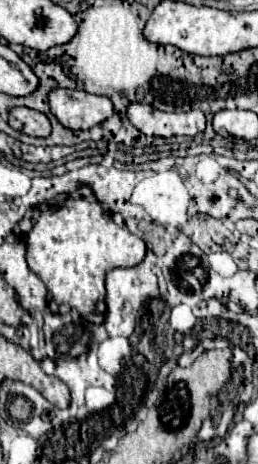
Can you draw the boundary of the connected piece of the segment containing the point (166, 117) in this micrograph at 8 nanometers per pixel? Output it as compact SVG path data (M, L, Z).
M130 102L126 108L126 116L130 122L146 136L196 136L204 130L206 118L200 110L182 112L182 114L168 114L154 110L142 102Z

